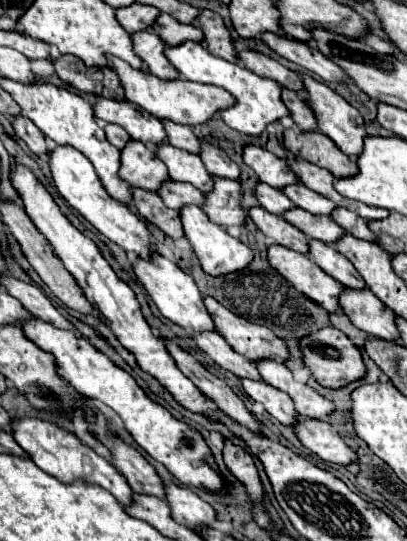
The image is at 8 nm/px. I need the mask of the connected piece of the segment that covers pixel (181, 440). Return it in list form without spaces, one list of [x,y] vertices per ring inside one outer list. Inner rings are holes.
[[[42,318],[22,320],[22,332],[40,350],[50,352],[54,356],[58,374],[70,386],[74,386],[82,396],[100,400],[106,406],[110,406],[122,418],[126,430],[134,436],[138,446],[144,448],[154,460],[162,462],[182,484],[192,488],[206,488],[212,492],[218,492],[224,488],[224,480],[216,464],[206,462],[206,458],[210,458],[208,456],[210,450],[204,438],[196,430],[190,430],[184,422],[176,420],[164,406],[152,402],[128,372],[124,372],[114,362],[110,362],[86,338],[76,336],[76,332],[56,328],[44,322]]]

